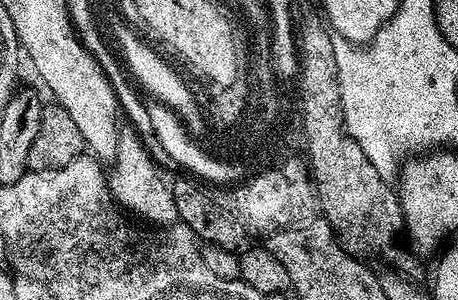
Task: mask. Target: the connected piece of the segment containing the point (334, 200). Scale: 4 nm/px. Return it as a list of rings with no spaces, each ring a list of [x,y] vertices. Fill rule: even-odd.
[[[307,25],[304,29],[302,26],[297,33],[297,108],[307,140],[306,157],[310,161],[311,179],[315,182],[323,208],[322,218],[331,224],[340,244],[348,253],[363,259],[380,257],[404,277],[419,279],[423,273],[419,266],[420,258],[414,252],[406,253],[401,246],[395,245],[399,233],[401,237],[405,229],[398,192],[392,182],[377,175],[377,167],[369,163],[369,155],[361,151],[359,144],[348,135],[347,128],[343,126],[333,37],[324,29],[319,25]]]

